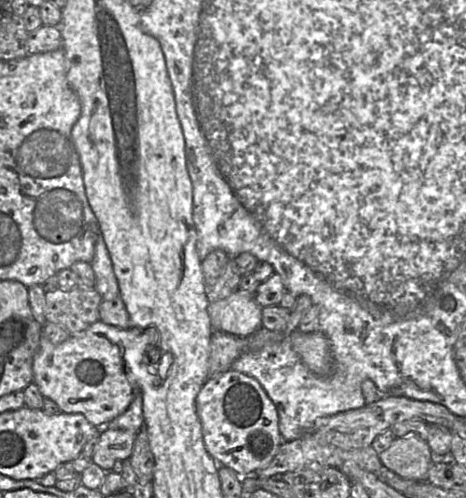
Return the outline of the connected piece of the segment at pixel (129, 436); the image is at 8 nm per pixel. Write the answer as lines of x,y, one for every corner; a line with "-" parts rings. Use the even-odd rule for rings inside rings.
107,429
100,435
100,441
92,462
105,472
111,471
117,460
130,458
138,432
120,429

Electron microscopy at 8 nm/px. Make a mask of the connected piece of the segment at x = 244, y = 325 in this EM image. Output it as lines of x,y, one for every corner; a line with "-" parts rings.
238,289
225,299
210,302
208,313
214,331
250,336
262,328
262,306
254,296

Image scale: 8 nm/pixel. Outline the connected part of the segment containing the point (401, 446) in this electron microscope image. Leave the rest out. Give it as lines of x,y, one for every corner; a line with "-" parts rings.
416,437
395,438
390,446
378,453
383,466
401,478
427,482
433,454
426,441

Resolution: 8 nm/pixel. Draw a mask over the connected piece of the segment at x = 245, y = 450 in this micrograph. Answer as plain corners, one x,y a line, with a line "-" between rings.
230,369
209,378
196,397
196,409
207,452
239,476
266,467
283,442
274,403
255,378
242,372

